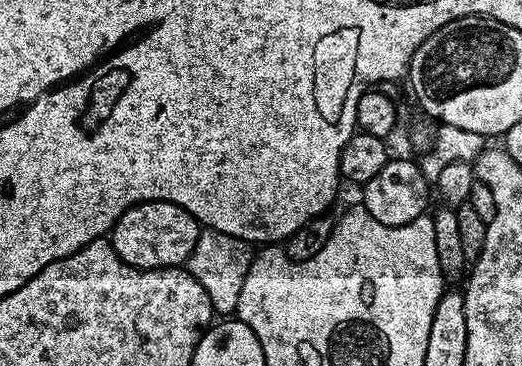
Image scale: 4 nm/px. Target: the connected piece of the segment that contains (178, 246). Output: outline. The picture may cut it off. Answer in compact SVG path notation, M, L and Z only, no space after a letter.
M148 200L132 206L114 223L112 247L124 263L133 268L178 268L189 261L198 241L200 225L188 210L163 200Z

